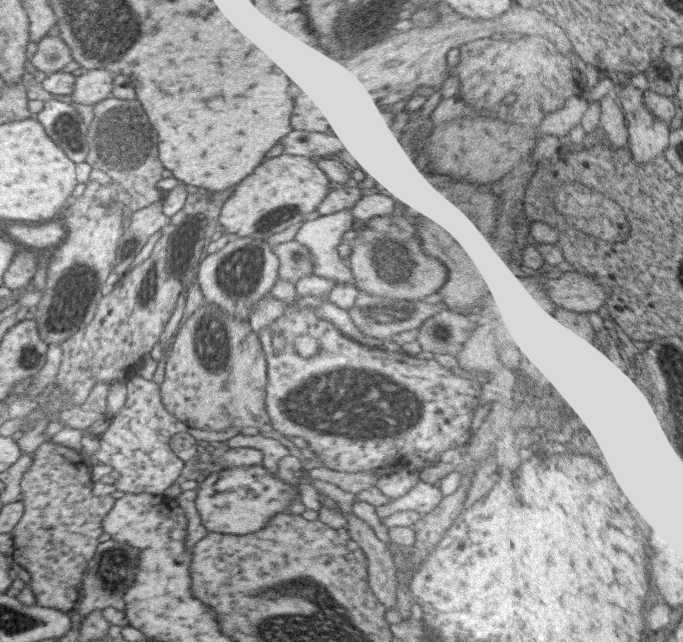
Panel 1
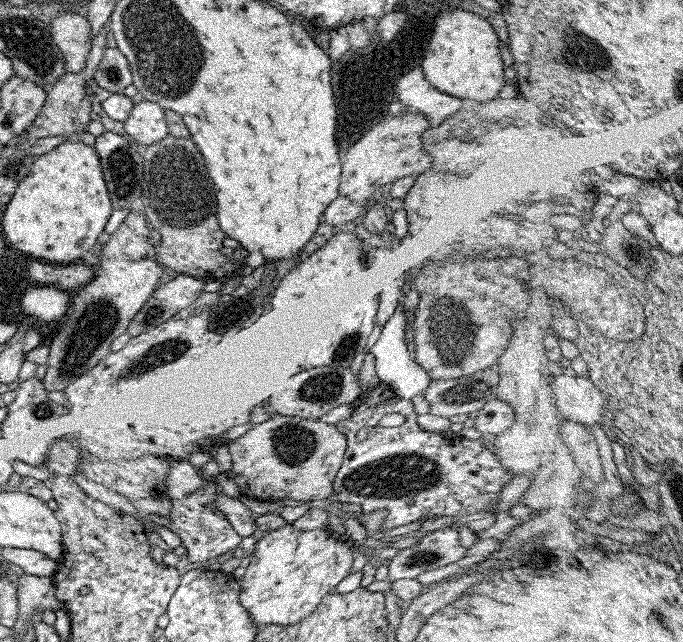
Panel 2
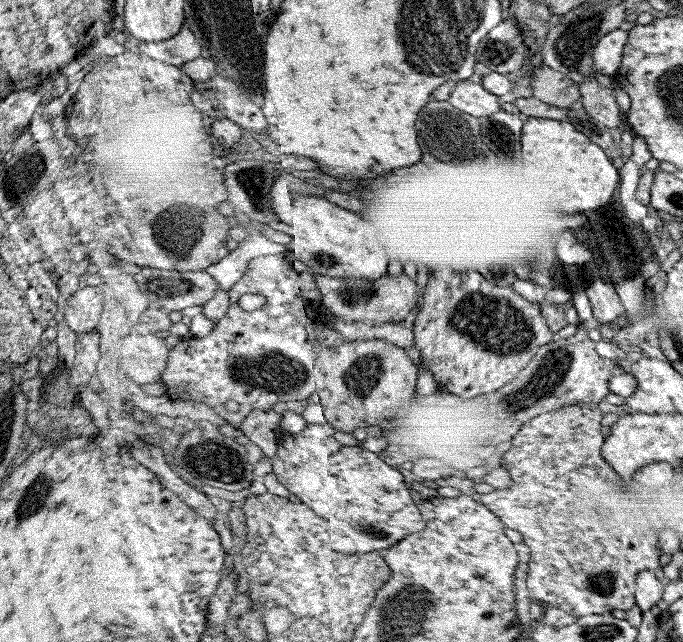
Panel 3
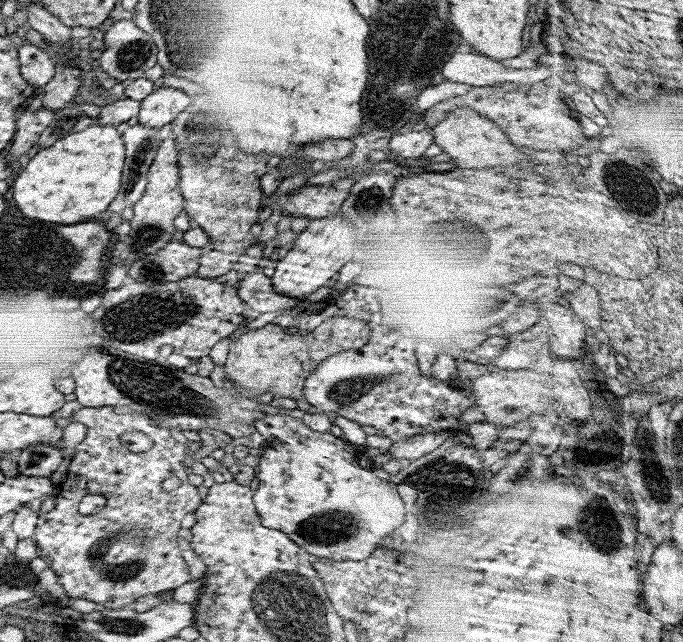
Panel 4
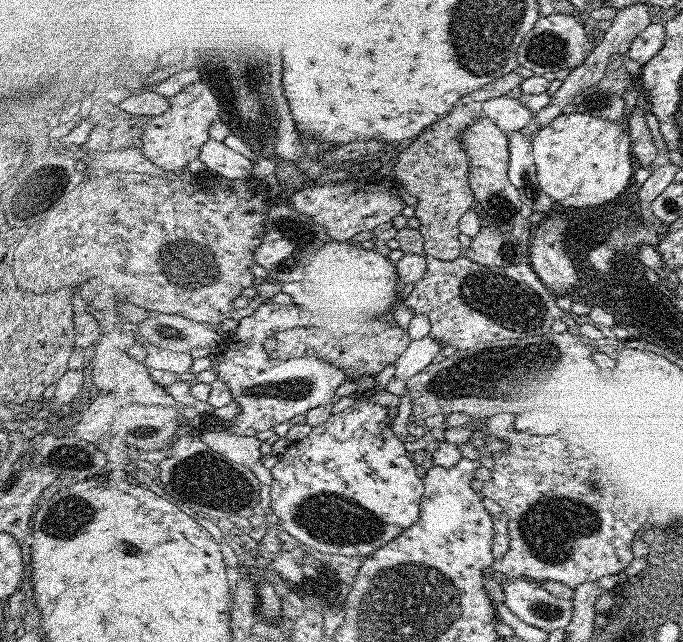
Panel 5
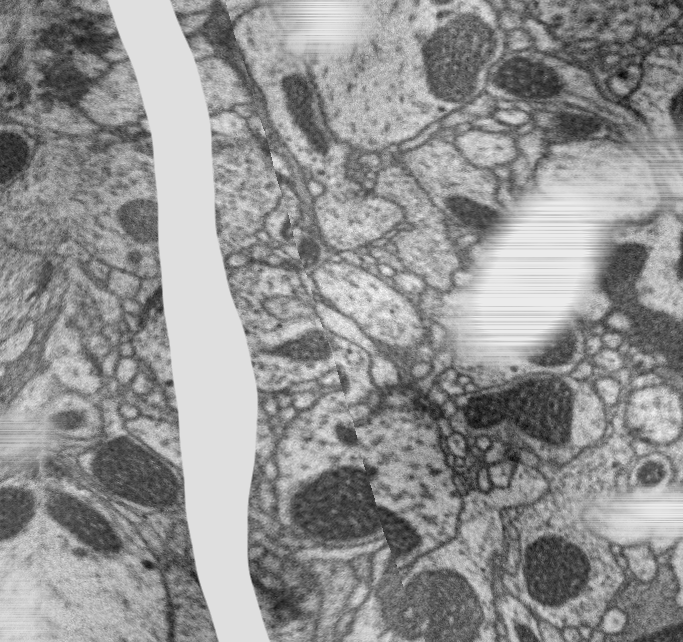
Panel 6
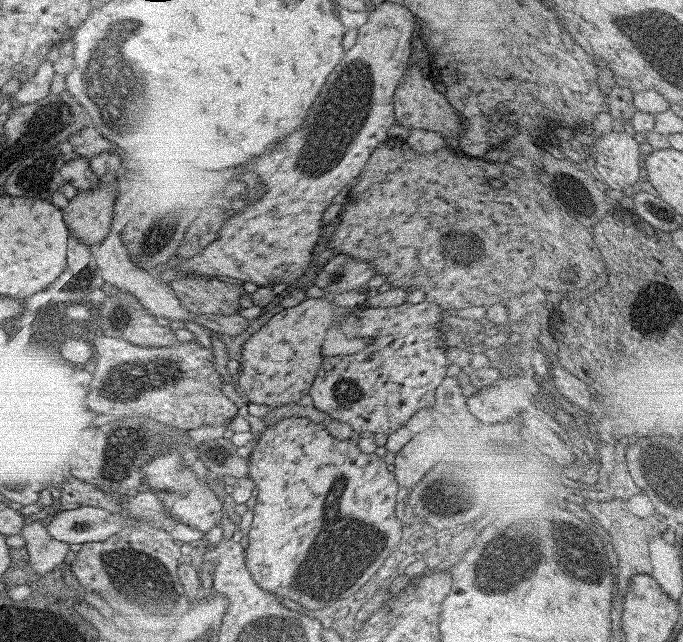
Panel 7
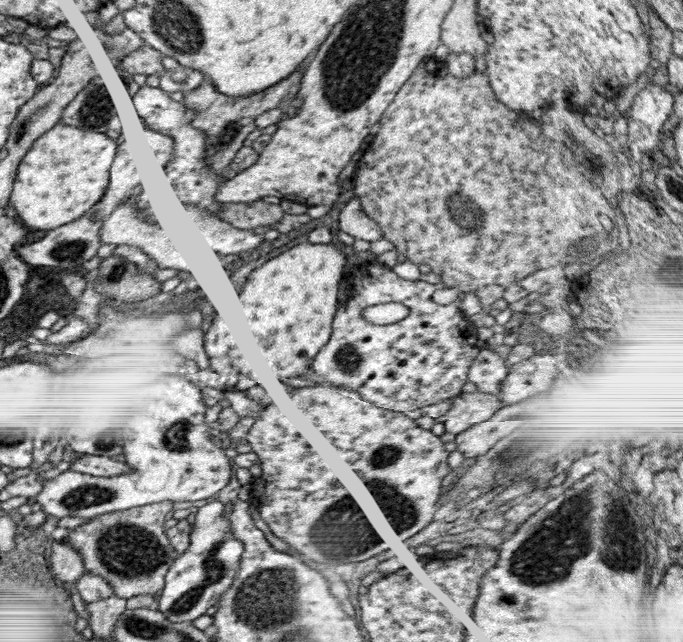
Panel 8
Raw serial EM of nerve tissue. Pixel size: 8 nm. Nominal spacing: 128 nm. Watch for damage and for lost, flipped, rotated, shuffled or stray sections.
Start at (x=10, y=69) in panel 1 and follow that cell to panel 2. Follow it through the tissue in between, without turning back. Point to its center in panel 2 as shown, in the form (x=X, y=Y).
(x=71, y=33)

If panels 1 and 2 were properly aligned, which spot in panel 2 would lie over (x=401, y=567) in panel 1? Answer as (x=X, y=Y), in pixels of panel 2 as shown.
(x=409, y=626)

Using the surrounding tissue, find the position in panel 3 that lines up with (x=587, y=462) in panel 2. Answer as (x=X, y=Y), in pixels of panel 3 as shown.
(x=79, y=364)

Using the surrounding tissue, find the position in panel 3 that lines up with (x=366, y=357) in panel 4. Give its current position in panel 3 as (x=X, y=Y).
(x=268, y=322)

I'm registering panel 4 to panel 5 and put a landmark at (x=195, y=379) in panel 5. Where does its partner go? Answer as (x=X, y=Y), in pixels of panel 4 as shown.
(x=455, y=353)

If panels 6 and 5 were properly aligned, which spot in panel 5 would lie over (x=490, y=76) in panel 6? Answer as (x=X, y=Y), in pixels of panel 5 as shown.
(x=523, y=44)

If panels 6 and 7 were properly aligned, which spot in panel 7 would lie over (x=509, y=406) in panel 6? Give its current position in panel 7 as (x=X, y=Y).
(x=178, y=446)

